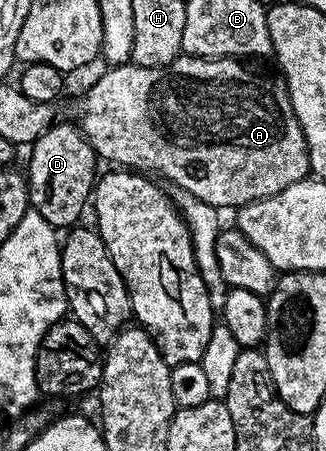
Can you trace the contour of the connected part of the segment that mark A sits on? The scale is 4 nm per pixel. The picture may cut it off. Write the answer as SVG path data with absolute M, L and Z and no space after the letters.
M181 54L174 62L170 62L161 68L143 68L131 62L117 64L109 67L109 72L104 72L92 84L92 89L85 94L84 100L76 104L75 123L78 125L84 137L90 142L97 157L101 161L109 160L109 165L119 166L124 170L143 170L148 174L155 174L157 177L165 176L170 185L189 191L194 197L210 206L225 210L239 210L246 204L253 204L255 200L265 200L282 190L286 186L294 186L294 182L305 179L309 175L308 166L308 143L304 137L302 126L292 109L292 103L288 100L288 93L283 87L273 88L268 80L260 76L254 76L243 68L241 61L236 58L226 60L205 60L202 56L185 56Z

